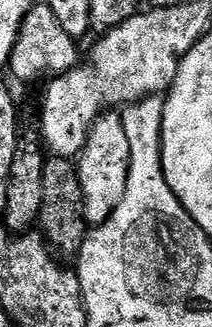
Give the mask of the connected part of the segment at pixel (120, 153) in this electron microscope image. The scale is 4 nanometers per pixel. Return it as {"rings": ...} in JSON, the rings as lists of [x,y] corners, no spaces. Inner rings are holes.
{"rings":[[[116,113],[101,115],[93,123],[92,131],[88,134],[88,144],[78,156],[80,184],[84,194],[84,216],[89,224],[99,225],[106,222],[114,213],[118,201],[122,201],[126,193],[128,162],[131,159],[130,141],[126,141],[123,118]]]}

